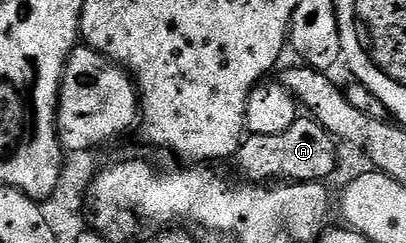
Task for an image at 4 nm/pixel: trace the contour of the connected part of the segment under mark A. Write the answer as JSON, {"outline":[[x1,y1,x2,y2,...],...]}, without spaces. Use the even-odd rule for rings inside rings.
{"outline":[[298,118,295,126,283,130,283,134,246,135,237,150,235,163,242,172,244,179,249,182,296,182,299,184,312,184,314,182,328,181,328,176,337,168,338,141,333,135,315,119]]}

